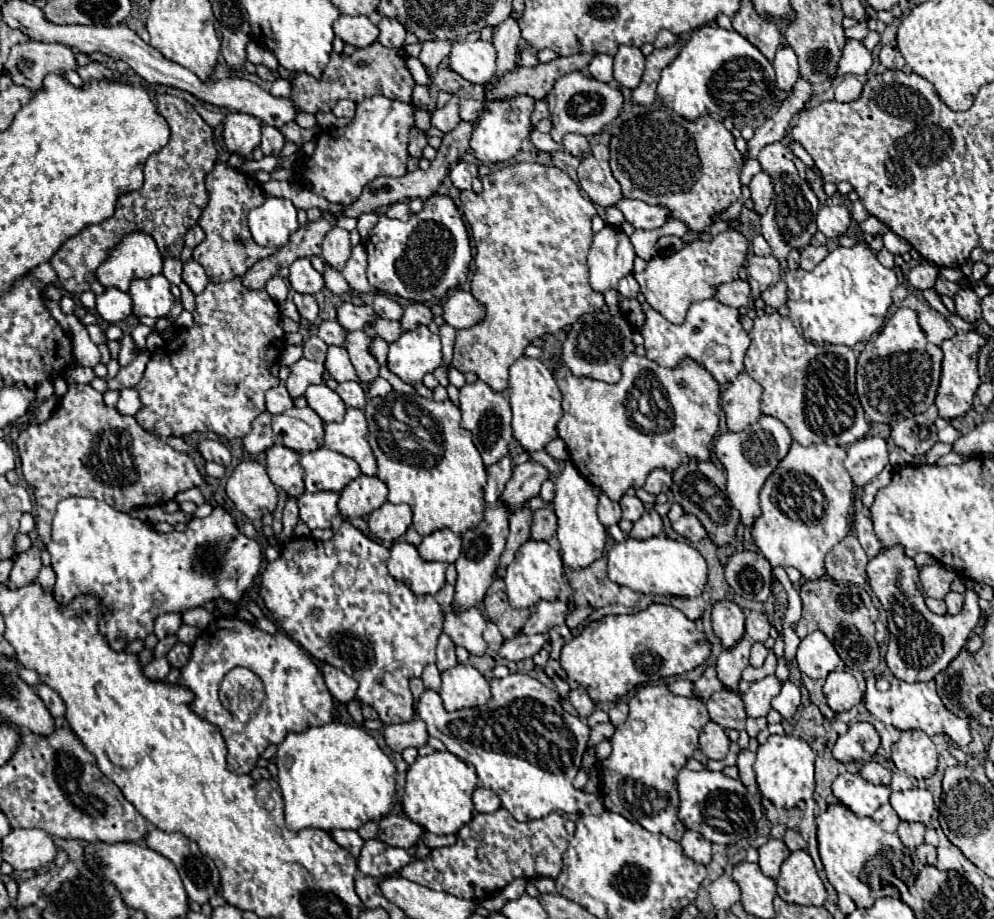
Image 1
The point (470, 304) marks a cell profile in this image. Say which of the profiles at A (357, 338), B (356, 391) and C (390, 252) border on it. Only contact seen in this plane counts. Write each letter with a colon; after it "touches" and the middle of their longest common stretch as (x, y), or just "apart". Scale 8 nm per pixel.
A: apart
B: apart
C: touches (451, 290)

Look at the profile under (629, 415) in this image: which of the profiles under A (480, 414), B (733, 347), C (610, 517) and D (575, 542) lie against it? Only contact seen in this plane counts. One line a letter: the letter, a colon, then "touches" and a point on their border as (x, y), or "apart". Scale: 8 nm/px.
A: apart
B: touches (681, 363)
C: touches (608, 498)
D: touches (581, 473)

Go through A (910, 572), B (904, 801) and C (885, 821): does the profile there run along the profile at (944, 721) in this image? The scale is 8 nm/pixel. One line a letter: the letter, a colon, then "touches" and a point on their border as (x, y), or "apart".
A: touches (909, 681)
B: apart
C: apart

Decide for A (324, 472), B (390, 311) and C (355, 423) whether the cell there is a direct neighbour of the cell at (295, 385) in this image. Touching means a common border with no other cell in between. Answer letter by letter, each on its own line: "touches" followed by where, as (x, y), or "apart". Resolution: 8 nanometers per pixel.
A: apart
B: apart
C: apart

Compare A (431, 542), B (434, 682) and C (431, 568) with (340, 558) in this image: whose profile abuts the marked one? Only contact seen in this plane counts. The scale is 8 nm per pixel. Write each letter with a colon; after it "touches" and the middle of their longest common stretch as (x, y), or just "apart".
A: apart
B: touches (425, 667)
C: touches (402, 581)

